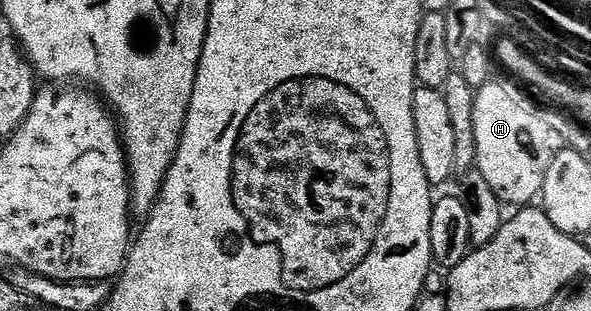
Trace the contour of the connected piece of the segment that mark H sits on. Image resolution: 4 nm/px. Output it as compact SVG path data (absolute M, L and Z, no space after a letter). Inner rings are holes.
M491 78L476 91L473 102L473 138L477 142L475 168L485 177L485 182L489 182L504 205L527 206L534 201L531 200L534 196L536 199L542 193L547 168L557 153L563 151L565 141L562 134L535 109L534 102L526 96L528 93L518 83L507 80Z

